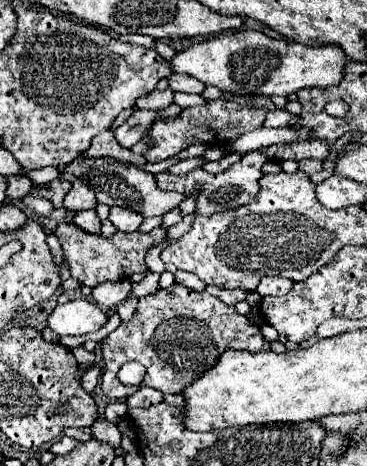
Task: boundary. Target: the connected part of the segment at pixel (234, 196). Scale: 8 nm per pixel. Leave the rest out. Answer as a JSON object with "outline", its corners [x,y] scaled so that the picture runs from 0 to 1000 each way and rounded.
{"outline":[[[687,324],[687,328],[659,333],[659,341],[643,354],[632,354],[627,363],[616,363],[599,376],[567,376],[556,363],[529,363],[507,380],[480,380],[480,376],[447,367],[447,371],[425,376],[425,393],[447,410],[485,410],[485,414],[490,410],[518,410],[523,414],[534,406],[545,414],[540,431],[534,431],[534,457],[545,457],[545,461],[578,461],[578,457],[621,453],[621,448],[643,448],[643,444],[687,431],[703,418],[703,410],[708,410],[703,388],[714,380],[708,363],[714,363],[719,350],[725,350],[725,337],[714,328],[703,328],[703,324]]]}

